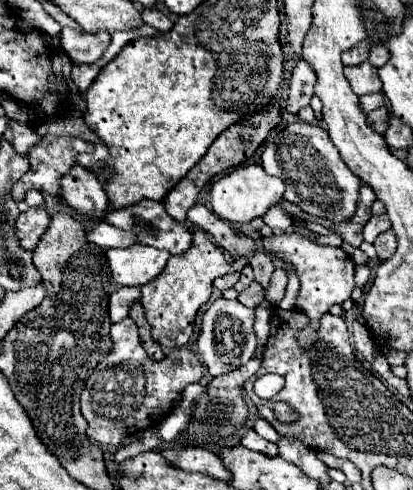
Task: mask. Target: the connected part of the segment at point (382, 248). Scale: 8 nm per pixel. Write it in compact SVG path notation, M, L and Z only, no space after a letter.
M392 230L382 232L382 234L376 238L374 248L376 248L380 260L388 260L388 258L396 252L396 234L394 234Z

